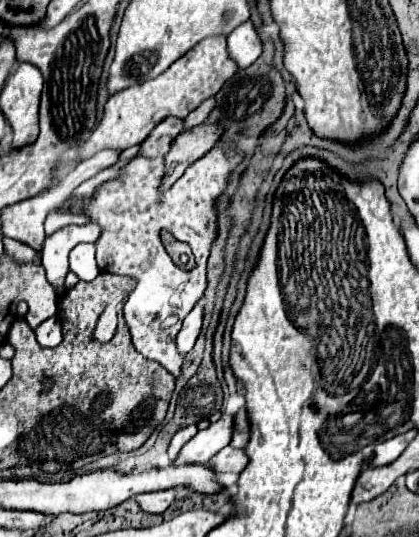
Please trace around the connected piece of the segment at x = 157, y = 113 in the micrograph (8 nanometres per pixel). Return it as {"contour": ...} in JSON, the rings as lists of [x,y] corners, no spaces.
{"contour":[[[209,36],[207,40],[203,40],[203,44],[191,48],[187,56],[181,56],[175,64],[171,64],[171,68],[167,68],[167,72],[163,72],[155,80],[147,80],[143,84],[113,94],[105,104],[105,114],[101,122],[83,142],[81,158],[91,158],[99,150],[107,148],[125,150],[129,146],[137,146],[167,116],[183,120],[205,98],[215,96],[235,72],[239,72],[239,66],[227,52],[227,36]]]}

